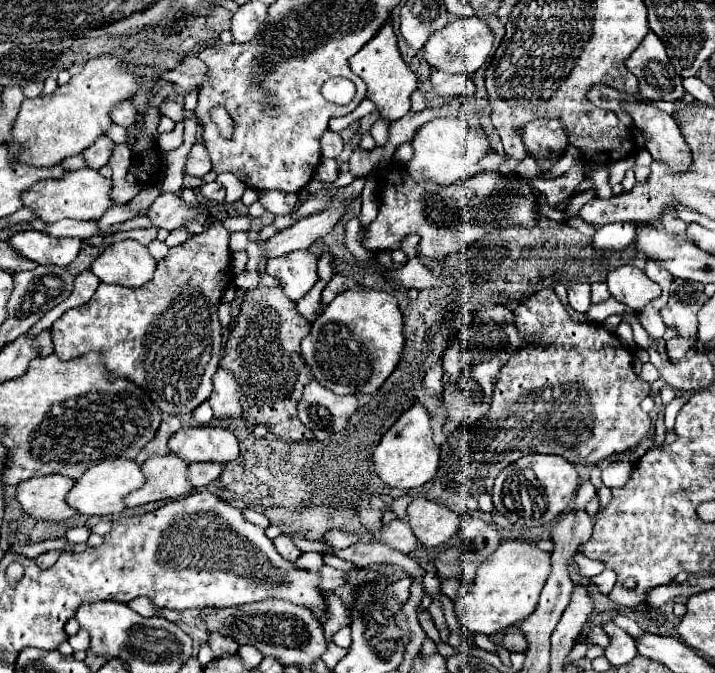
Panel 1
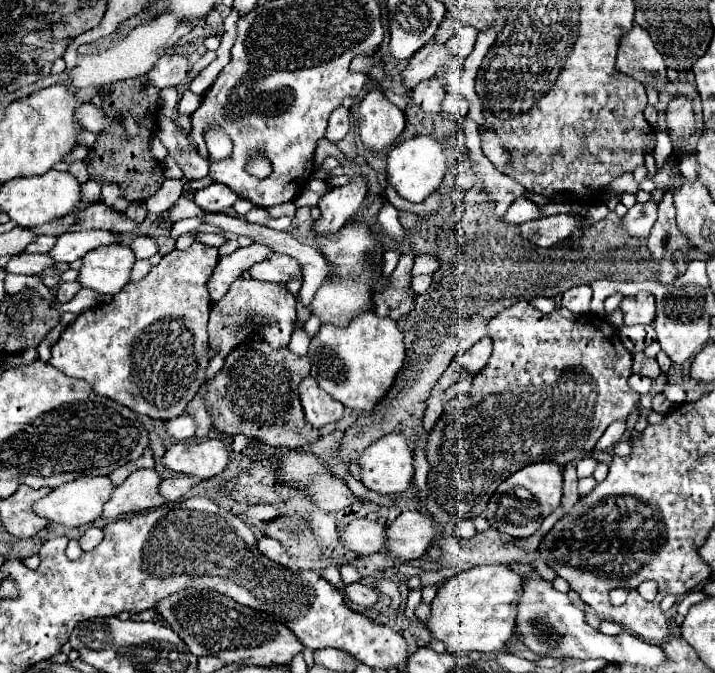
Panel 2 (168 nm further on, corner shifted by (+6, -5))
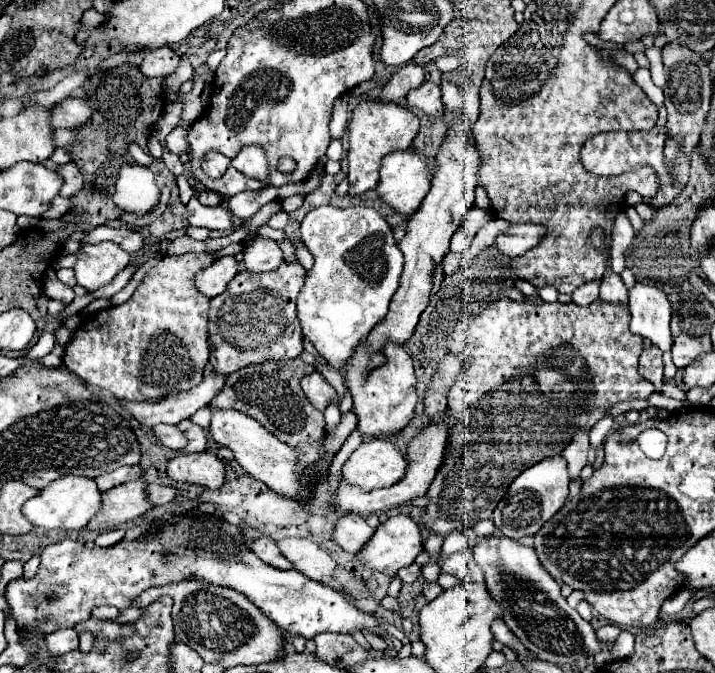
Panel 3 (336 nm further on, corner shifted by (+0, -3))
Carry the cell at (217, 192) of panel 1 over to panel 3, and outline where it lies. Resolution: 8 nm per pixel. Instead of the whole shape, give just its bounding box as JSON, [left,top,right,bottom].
[198,191,222,207]

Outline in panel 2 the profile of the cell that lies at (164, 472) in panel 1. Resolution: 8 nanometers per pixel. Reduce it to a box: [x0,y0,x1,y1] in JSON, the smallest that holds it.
[102,469,166,521]

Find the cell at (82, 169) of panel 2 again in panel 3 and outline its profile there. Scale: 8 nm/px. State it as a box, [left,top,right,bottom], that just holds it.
[58,163,84,197]

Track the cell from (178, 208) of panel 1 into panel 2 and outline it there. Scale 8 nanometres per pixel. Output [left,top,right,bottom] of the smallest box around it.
[76,203,138,233]

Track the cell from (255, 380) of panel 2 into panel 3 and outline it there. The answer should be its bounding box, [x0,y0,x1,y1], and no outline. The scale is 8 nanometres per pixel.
[210,357,324,465]

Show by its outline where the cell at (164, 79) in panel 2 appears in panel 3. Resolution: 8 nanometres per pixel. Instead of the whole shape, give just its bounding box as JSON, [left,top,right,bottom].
[140,47,180,77]

